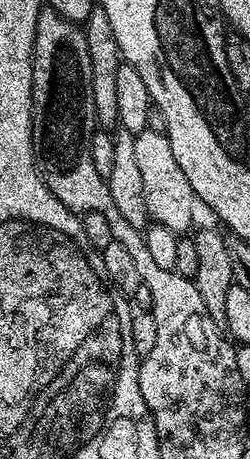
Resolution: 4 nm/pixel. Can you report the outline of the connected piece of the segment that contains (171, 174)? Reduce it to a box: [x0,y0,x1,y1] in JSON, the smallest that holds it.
[134,129,196,235]

